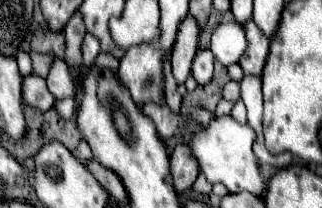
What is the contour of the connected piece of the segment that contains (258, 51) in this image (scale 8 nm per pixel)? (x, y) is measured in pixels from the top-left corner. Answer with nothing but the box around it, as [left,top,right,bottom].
[239,20,269,76]

